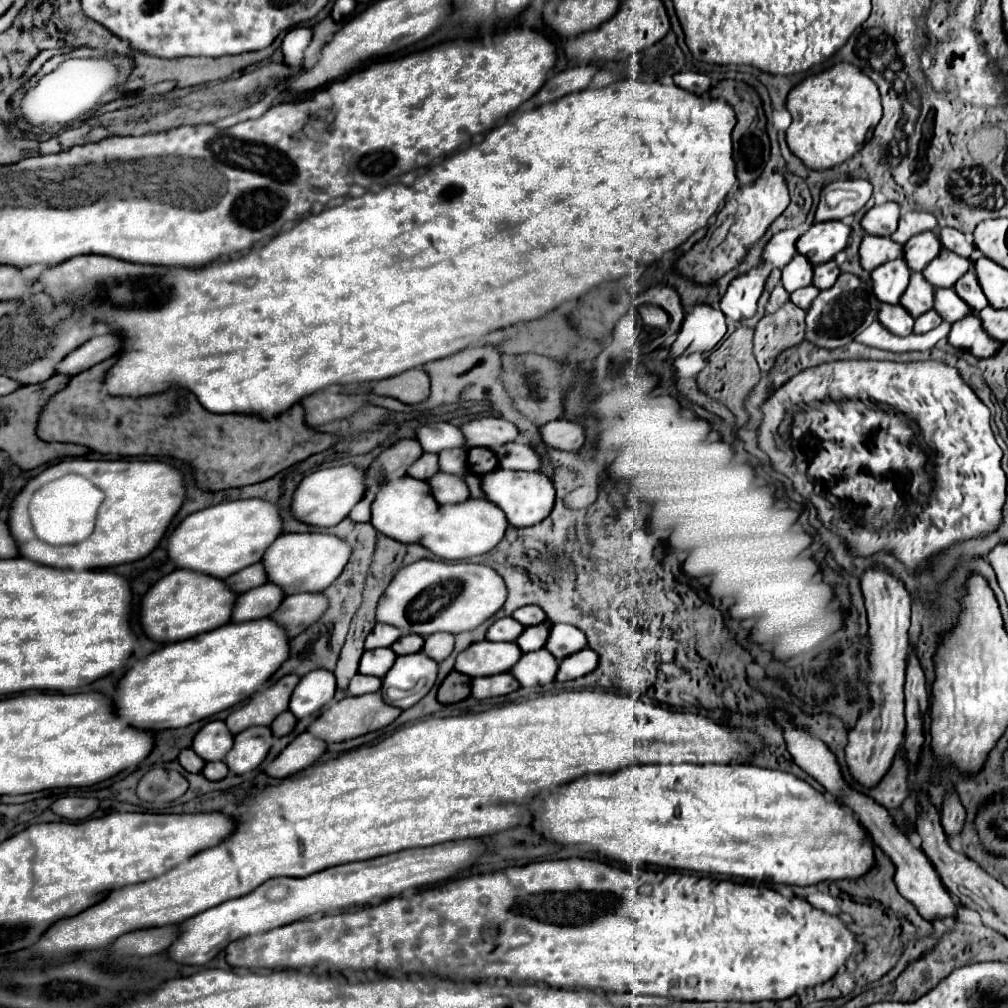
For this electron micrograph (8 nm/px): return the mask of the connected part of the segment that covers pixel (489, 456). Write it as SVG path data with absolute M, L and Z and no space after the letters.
M469 448L467 452L467 470L475 472L475 476L483 476L485 472L495 470L497 458L489 448Z

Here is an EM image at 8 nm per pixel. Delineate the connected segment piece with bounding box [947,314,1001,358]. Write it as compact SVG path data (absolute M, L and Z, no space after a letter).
M977 314L965 316L965 320L957 320L951 326L951 332L947 336L949 344L961 350L971 352L977 358L989 358L993 356L999 348L1001 342L993 340L981 326L981 320Z

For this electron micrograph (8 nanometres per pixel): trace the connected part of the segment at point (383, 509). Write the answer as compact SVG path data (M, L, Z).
M403 476L399 480L389 480L381 488L377 500L371 506L371 514L373 514L371 524L375 526L377 532L381 532L389 538L395 538L397 542L415 544L415 542L419 542L419 538L423 534L423 522L437 516L437 510L439 510L439 504L431 494L429 484L423 480L415 480L411 476Z

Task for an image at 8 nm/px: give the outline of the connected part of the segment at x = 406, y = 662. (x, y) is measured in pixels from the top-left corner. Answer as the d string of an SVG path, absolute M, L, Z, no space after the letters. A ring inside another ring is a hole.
M423 652L399 656L395 660L395 664L391 666L391 670L385 674L381 690L385 692L389 686L395 686L395 688L401 688L401 690L411 690L417 684L419 678L427 680L425 688L421 692L417 692L415 696L409 696L409 698L393 702L397 708L407 710L409 706L419 702L431 690L431 686L435 684L435 678L437 678L437 662L431 660L429 656L425 656Z

